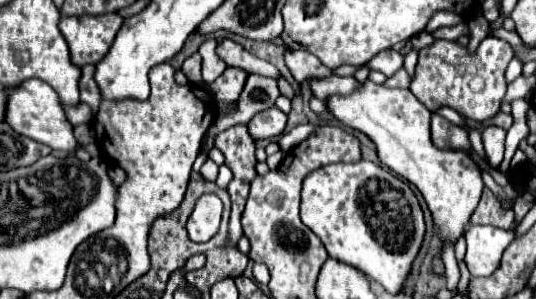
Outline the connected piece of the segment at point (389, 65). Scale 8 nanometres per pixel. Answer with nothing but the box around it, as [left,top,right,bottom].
[366,49,404,77]

